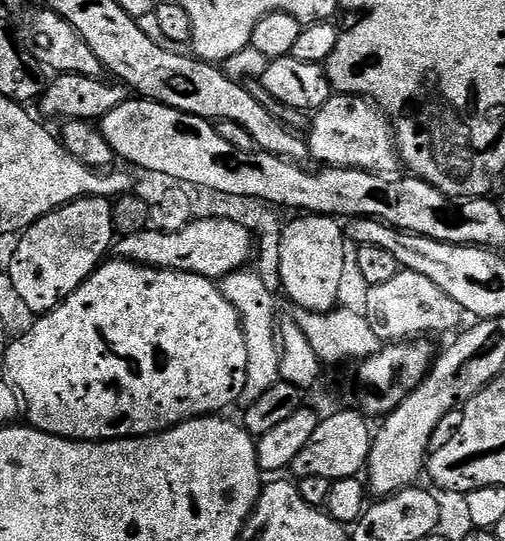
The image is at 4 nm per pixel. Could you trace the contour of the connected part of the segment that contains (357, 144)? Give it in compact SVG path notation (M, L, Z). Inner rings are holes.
M333 94L326 105L315 112L312 132L306 135L306 142L317 164L325 167L349 167L359 171L374 171L377 173L392 173L395 167L401 166L399 155L396 153L396 141L392 137L392 124L388 122L384 112L370 99L361 99L358 95Z

